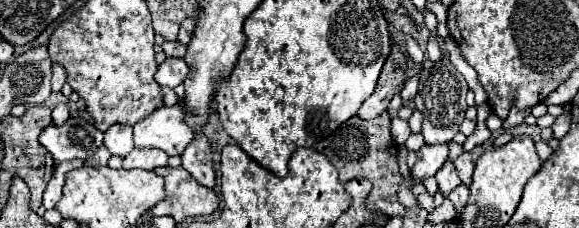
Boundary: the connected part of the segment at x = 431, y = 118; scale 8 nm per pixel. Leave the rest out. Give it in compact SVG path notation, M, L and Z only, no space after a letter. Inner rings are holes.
M441 60L441 62L435 62L429 70L423 70L421 76L419 76L419 92L417 92L417 98L415 98L415 108L423 114L423 136L425 136L425 142L429 144L447 144L453 140L453 136L459 132L459 124L465 120L465 112L467 112L467 102L465 102L465 96L467 96L469 88L467 88L467 82L463 78L463 74L447 60Z

